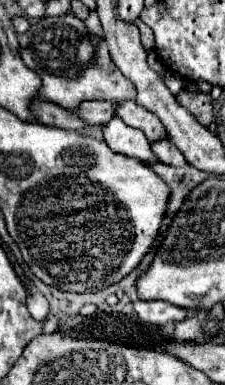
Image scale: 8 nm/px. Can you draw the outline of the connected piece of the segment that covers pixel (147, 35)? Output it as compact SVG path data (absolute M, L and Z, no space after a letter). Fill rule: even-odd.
M137 20L135 24L137 24L139 32L141 32L141 44L143 44L143 48L149 52L149 50L153 48L153 36L151 36L151 28L147 28L147 26L145 26L141 20Z

